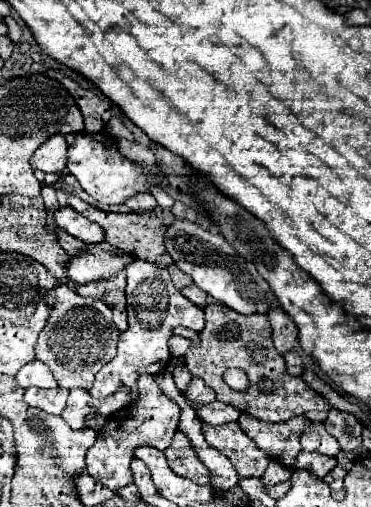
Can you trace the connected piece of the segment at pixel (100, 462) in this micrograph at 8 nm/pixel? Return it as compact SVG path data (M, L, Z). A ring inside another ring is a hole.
M141 375L137 381L139 387L139 399L127 405L125 409L115 411L107 417L107 423L103 431L97 435L97 441L93 447L87 449L87 473L101 481L107 489L117 491L129 483L133 483L131 473L131 459L135 457L135 447L148 445L159 451L167 449L171 445L171 439L177 431L179 421L179 407L163 395L163 391L155 385L153 375Z

